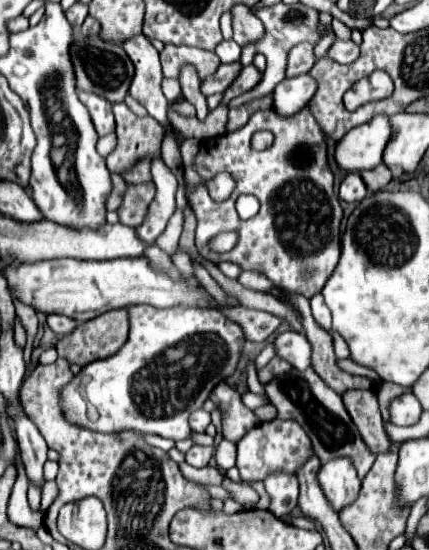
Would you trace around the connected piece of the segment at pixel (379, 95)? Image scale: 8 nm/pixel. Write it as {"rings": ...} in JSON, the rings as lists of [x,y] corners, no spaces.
{"rings":[[[376,70],[359,79],[343,97],[345,107],[349,111],[355,111],[357,107],[371,103],[371,101],[379,101],[379,99],[387,99],[394,91],[394,83],[391,77],[382,70]]]}

